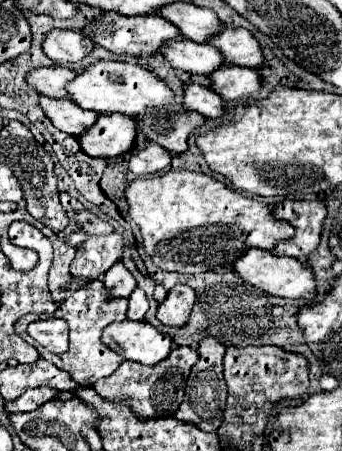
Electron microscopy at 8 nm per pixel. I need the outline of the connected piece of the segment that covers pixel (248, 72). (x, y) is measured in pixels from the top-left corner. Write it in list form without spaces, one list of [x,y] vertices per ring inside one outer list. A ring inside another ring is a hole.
[[[221,65],[209,75],[209,79],[211,79],[211,89],[227,101],[255,97],[261,87],[259,73],[249,67]]]

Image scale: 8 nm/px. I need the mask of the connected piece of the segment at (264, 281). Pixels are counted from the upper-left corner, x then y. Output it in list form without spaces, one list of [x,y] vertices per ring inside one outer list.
[[[249,249],[245,255],[241,255],[235,265],[233,271],[251,287],[257,287],[261,291],[265,291],[267,295],[273,297],[289,297],[289,299],[315,299],[317,289],[315,289],[315,277],[311,267],[305,261],[293,259],[293,257],[277,257],[271,251],[261,251],[261,249]]]

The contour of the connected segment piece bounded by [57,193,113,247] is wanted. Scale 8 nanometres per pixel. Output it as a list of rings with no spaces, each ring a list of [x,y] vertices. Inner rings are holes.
[[[61,193],[61,205],[69,215],[69,227],[59,233],[57,237],[65,241],[71,247],[79,247],[83,241],[87,241],[93,235],[109,235],[113,233],[113,227],[87,211],[77,199],[73,199],[69,193]]]

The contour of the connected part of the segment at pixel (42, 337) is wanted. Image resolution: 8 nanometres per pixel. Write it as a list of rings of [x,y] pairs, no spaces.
[[[61,319],[33,321],[27,331],[39,345],[51,351],[67,351],[69,347],[69,327]]]

